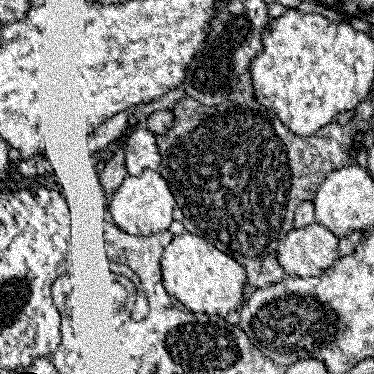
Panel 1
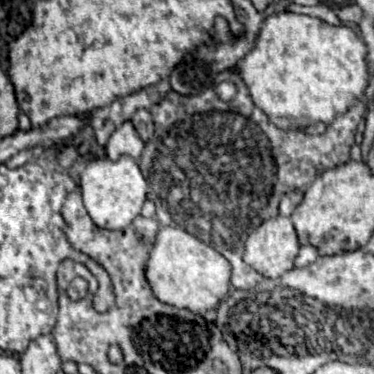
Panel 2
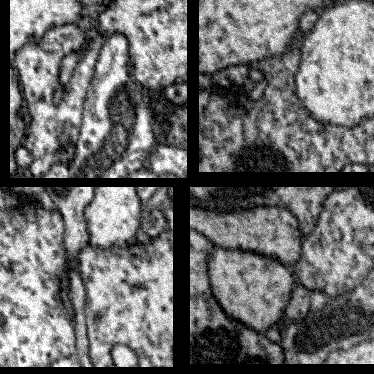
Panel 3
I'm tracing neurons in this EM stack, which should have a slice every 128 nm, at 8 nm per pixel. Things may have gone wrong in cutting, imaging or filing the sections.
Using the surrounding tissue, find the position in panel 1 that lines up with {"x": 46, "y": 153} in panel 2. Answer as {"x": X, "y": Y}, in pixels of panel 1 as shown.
{"x": 30, "y": 174}

